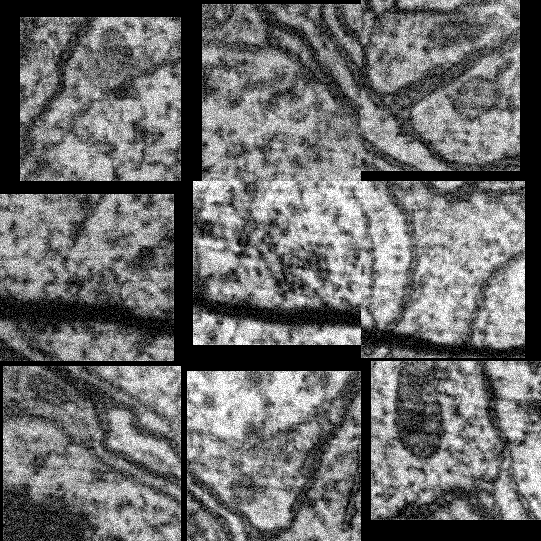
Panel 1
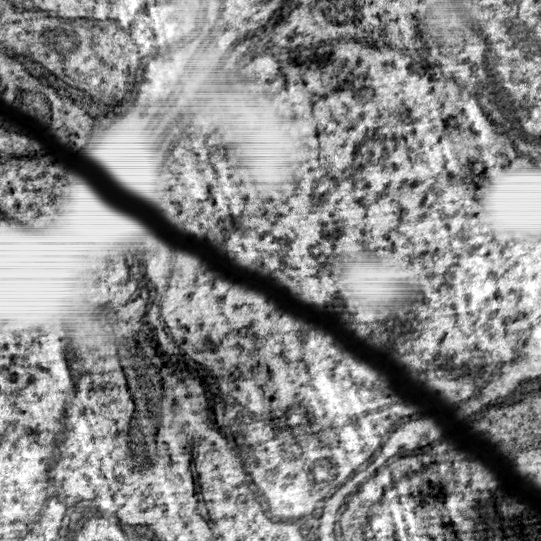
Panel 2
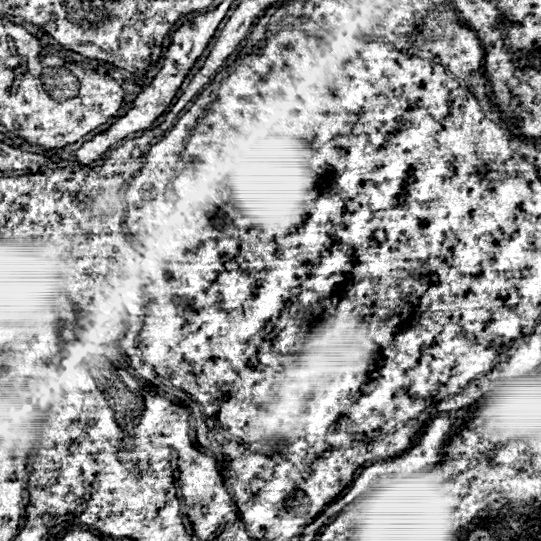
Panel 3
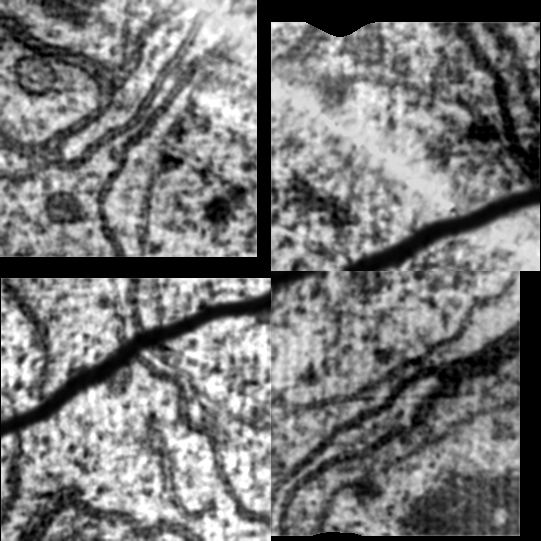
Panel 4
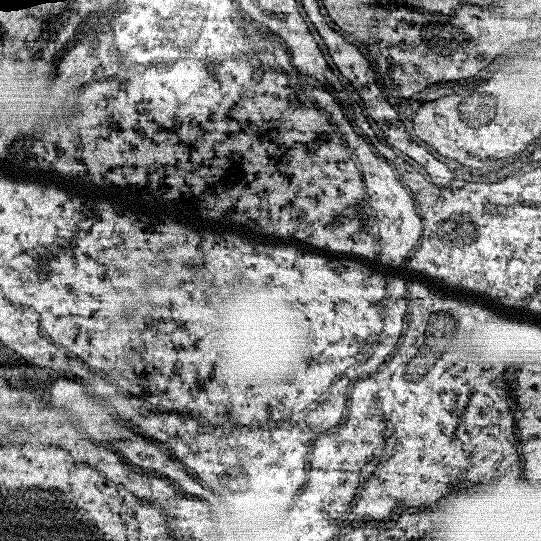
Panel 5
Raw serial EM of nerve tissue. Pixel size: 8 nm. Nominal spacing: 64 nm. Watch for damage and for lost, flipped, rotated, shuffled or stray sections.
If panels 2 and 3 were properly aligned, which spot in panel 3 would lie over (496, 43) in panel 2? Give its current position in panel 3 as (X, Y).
(496, 41)

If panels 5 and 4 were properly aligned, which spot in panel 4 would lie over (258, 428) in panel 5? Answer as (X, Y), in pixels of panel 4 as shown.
(268, 425)

